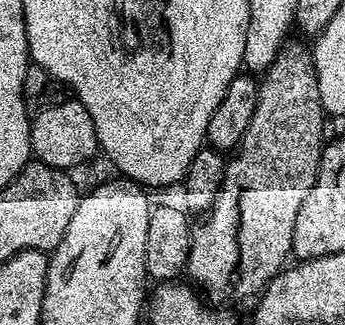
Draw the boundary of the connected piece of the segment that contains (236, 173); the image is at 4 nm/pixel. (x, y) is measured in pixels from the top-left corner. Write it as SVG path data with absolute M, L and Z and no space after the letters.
M289 41L281 46L277 57L260 78L255 115L251 115L251 123L247 123L243 139L228 158L221 189L212 209L202 220L206 221L193 230L187 277L190 277L188 280L194 286L202 285L211 296L218 297L221 303L241 301L252 293L260 294L286 268L293 251L295 215L299 215L303 199L307 199L311 187L317 181L321 151L327 141L325 121L327 114L319 99L319 85L310 46Z

